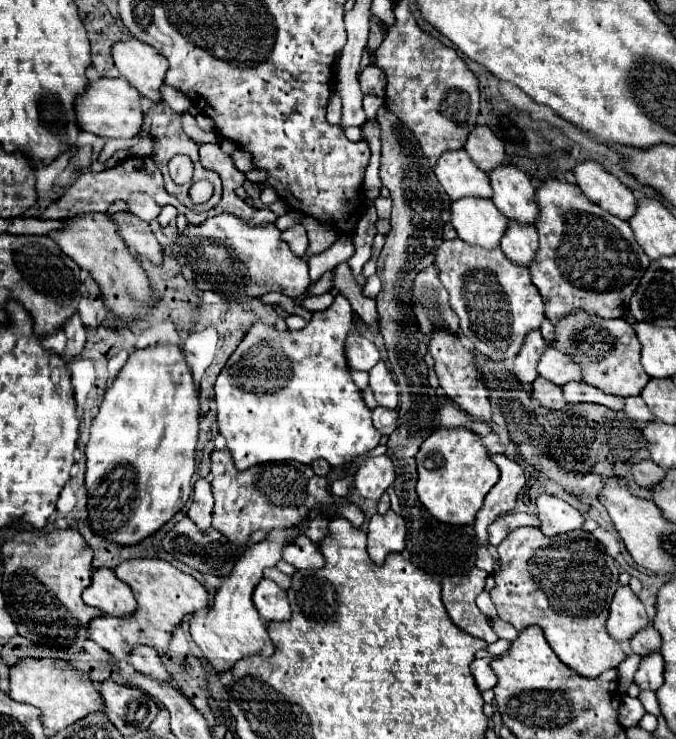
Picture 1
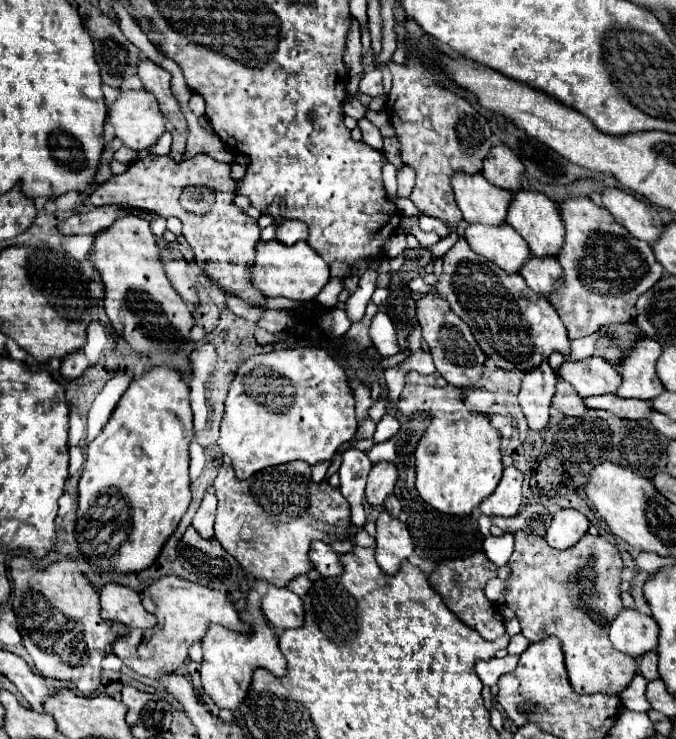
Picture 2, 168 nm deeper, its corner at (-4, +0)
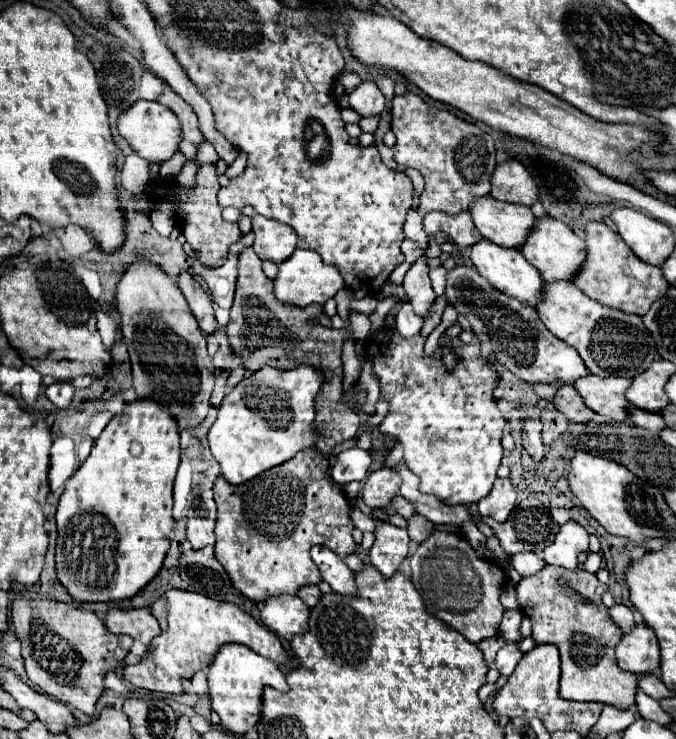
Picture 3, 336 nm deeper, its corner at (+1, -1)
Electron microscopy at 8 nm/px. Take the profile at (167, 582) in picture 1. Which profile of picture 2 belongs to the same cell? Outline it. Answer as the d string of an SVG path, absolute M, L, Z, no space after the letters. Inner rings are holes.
M164 575L156 579L150 587L146 587L142 591L142 603L152 615L156 615L156 627L144 631L142 643L136 649L128 645L126 635L116 639L116 643L112 643L112 653L118 655L126 667L150 679L158 679L166 671L180 669L180 665L188 657L188 647L204 637L210 623L220 623L232 631L248 631L248 625L240 621L240 617L236 615L236 607L232 605L232 601L228 601L224 593L180 579L176 575Z

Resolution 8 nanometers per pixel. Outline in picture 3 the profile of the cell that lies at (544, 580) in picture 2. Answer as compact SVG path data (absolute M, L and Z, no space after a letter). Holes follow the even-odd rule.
M545 566L541 572L521 578L517 584L517 602L521 612L533 624L537 644L553 644L561 652L561 690L563 700L599 702L629 710L635 704L637 676L617 666L615 646L623 638L621 630L609 620L607 608L601 602L607 586L581 568L567 570Z

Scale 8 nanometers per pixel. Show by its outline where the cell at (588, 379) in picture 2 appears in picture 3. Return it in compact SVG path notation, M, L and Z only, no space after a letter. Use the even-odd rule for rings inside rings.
M587 374L579 378L575 384L577 392L583 396L587 406L609 418L611 422L629 422L629 400L625 398L631 380L627 378L599 378L595 374Z

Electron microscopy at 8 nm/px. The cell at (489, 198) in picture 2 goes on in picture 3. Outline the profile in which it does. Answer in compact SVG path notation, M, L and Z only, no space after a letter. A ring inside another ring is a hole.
M477 198L471 206L471 216L477 230L503 248L521 248L537 220L531 208L499 202L495 198Z

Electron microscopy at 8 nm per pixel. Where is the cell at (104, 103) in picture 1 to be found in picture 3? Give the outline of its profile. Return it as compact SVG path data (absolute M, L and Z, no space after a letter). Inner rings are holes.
M139 100L135 106L131 106L129 110L125 110L119 116L119 134L131 144L131 148L145 160L149 162L165 162L171 156L175 156L179 152L179 140L181 140L181 128L179 128L179 120L177 116L163 104L159 102L147 102L147 100Z

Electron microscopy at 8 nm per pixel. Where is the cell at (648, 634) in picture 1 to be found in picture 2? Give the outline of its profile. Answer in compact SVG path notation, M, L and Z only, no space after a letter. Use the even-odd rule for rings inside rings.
M650 651L648 655L642 655L638 661L638 671L648 679L656 679L658 677L658 655L656 651Z

